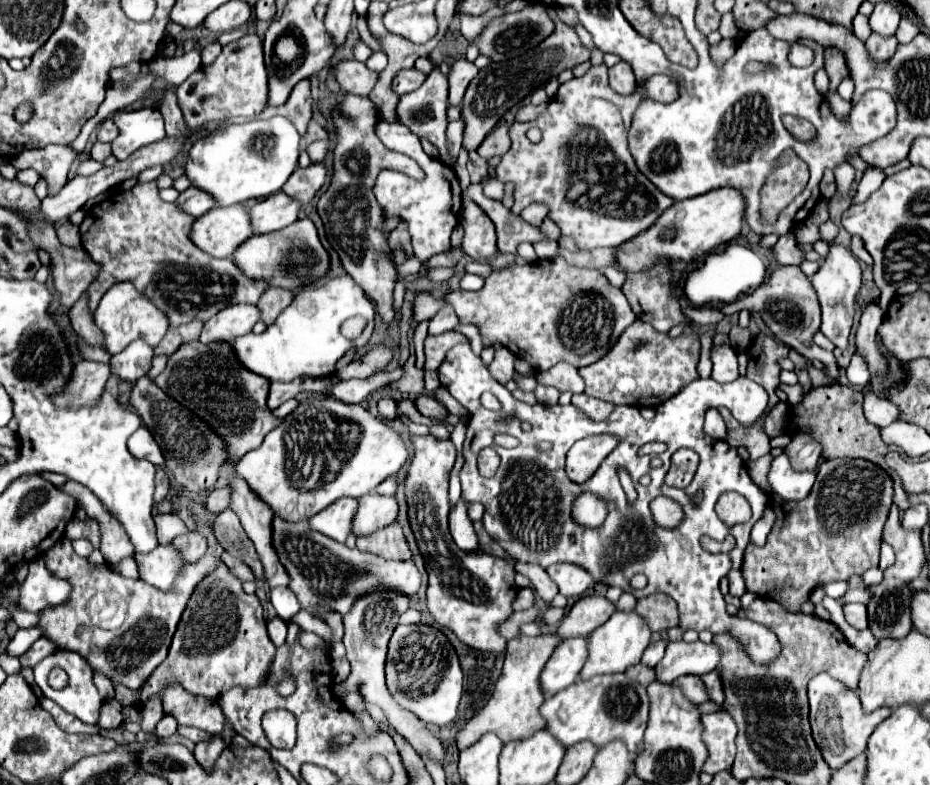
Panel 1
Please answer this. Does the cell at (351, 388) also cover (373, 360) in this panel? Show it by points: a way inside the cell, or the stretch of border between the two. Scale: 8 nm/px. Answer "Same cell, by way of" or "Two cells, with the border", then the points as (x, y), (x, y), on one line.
Two cells, with the border (338, 380), (346, 380), (353, 378), (366, 379), (366, 377), (372, 376), (374, 373), (383, 371), (388, 368)

